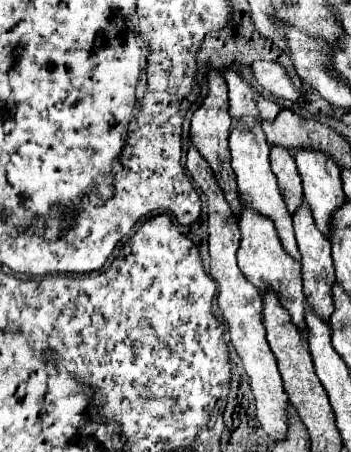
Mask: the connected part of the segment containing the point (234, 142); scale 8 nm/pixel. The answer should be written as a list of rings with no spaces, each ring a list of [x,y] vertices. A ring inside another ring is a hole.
[[[233,127],[231,137],[229,137],[229,147],[231,147],[231,167],[237,175],[237,185],[239,185],[239,193],[241,199],[245,201],[245,207],[253,209],[255,213],[267,217],[273,221],[275,231],[279,235],[279,241],[283,245],[283,249],[295,259],[301,261],[301,255],[297,251],[297,241],[295,241],[295,233],[293,233],[293,223],[291,223],[291,215],[285,207],[285,201],[279,193],[277,187],[277,177],[273,175],[271,167],[269,167],[269,145],[265,139],[265,133],[259,127],[253,129],[245,129],[245,127]]]

